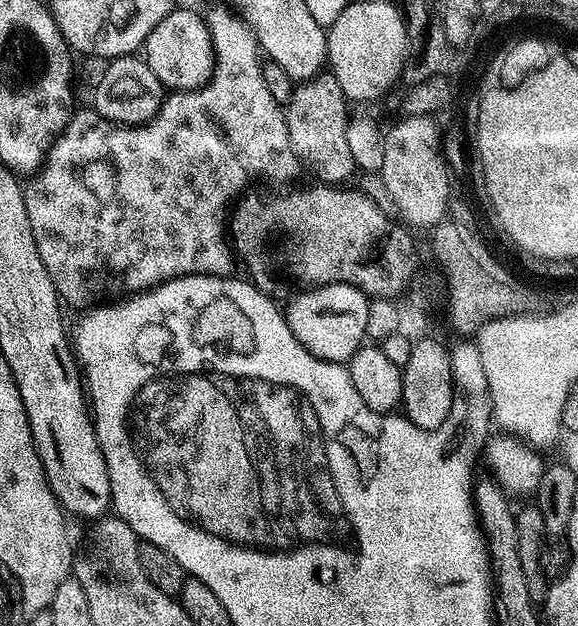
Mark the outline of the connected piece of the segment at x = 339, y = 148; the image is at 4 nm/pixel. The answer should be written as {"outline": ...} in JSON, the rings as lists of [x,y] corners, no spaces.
{"outline":[[[318,75],[311,81],[302,81],[293,90],[293,98],[284,106],[287,135],[291,151],[295,151],[298,162],[305,165],[314,173],[318,182],[334,187],[340,186],[355,173],[355,166],[351,155],[350,144],[347,143],[347,131],[351,122],[349,116],[350,102],[343,95],[339,83],[331,75]]]}

